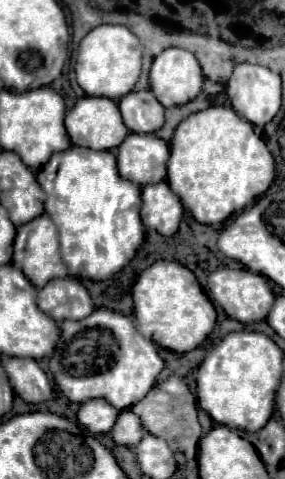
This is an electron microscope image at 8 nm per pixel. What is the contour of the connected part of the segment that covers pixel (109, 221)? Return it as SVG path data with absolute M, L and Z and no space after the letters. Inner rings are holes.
M71 146L63 152L52 155L49 162L36 174L47 199L44 212L55 222L59 230L59 244L61 244L61 258L67 264L67 276L75 278L89 278L89 280L107 280L115 272L119 272L137 252L143 242L145 230L139 218L141 208L141 186L121 180L117 174L117 164L113 152L95 152L91 148Z

